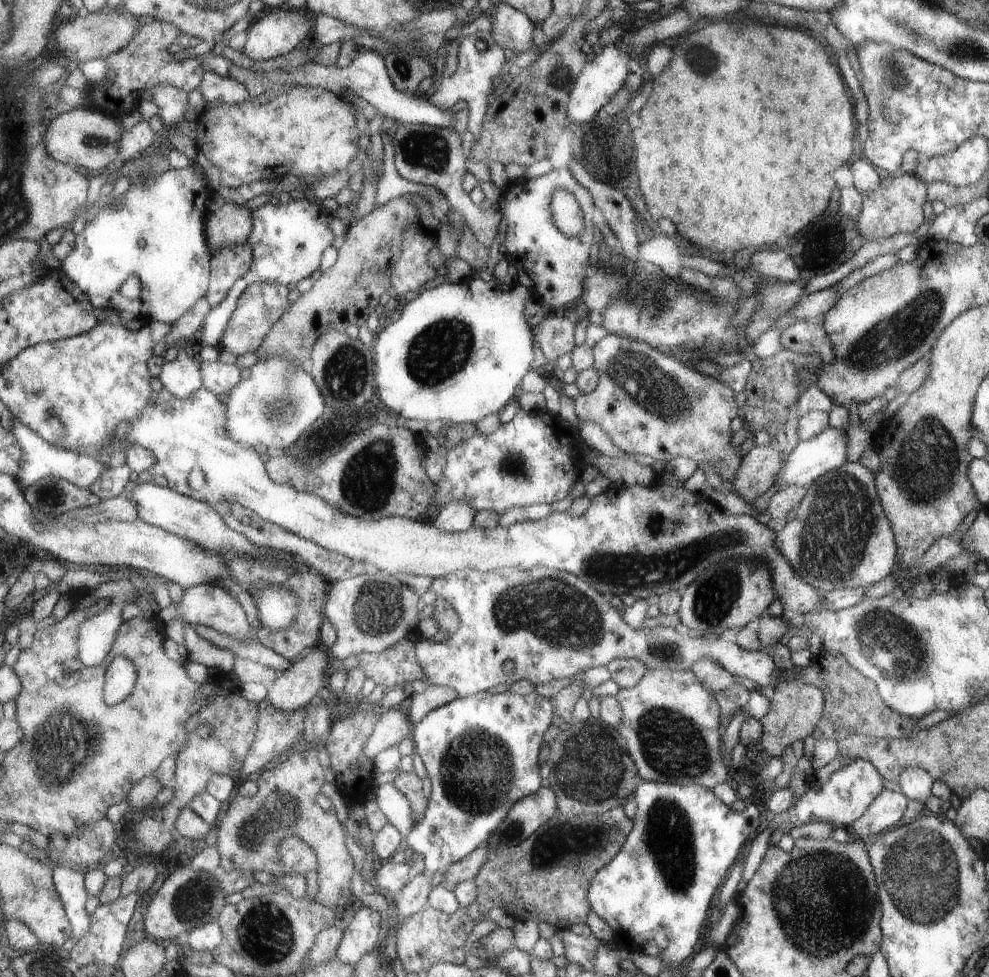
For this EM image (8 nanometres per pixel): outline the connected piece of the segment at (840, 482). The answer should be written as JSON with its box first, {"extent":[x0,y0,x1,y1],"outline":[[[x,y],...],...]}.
{"extent":[773,462,897,593],"outline":[[[846,462],[815,478],[792,514],[784,519],[783,528],[775,532],[773,548],[787,558],[799,580],[819,593],[870,586],[894,572],[897,548],[889,522],[875,496],[873,472],[858,462]]]}

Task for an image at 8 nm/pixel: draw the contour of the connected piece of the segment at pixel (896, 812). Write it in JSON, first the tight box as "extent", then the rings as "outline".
{"extent":[849,788,907,839],"outline":[[[883,788],[859,819],[849,827],[853,830],[853,836],[862,839],[863,836],[879,835],[902,823],[907,800],[903,794]]]}

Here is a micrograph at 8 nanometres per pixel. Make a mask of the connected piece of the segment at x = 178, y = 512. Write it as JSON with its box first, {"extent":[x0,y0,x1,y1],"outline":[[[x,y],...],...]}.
{"extent":[125,482,267,560],"outline":[[[153,482],[137,484],[131,492],[125,492],[129,500],[135,502],[141,520],[148,524],[163,528],[171,534],[177,534],[185,540],[195,542],[199,548],[209,552],[211,556],[219,556],[221,560],[227,560],[227,556],[233,554],[253,554],[253,556],[265,556],[267,552],[255,544],[251,544],[243,534],[237,530],[231,530],[225,520],[209,506],[206,501],[199,501],[191,496],[180,494],[170,487],[161,487]]]}

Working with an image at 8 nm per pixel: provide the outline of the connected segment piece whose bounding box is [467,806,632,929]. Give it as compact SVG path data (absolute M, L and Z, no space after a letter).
M619 806L605 813L567 814L567 818L563 818L563 814L555 813L523 842L485 860L485 864L471 880L477 889L477 896L467 906L467 914L476 924L484 918L483 915L488 910L500 908L510 916L530 919L536 924L540 921L546 922L555 929L570 929L571 925L575 924L584 927L589 911L585 900L589 882L593 874L619 852L631 826L632 821Z

